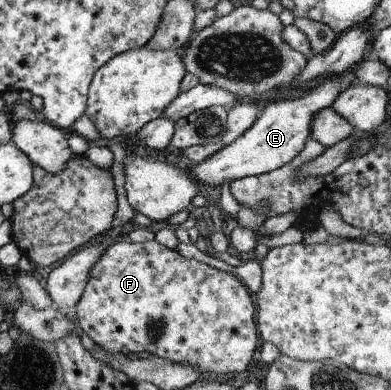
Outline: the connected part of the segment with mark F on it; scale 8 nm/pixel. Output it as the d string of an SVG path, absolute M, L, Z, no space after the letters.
M154 239L143 243L110 243L93 264L89 279L86 281L84 290L74 308L76 309L76 322L78 322L79 332L86 342L98 345L100 348L113 353L126 354L127 352L132 352L132 354L150 354L178 364L190 365L197 368L199 374L201 372L230 374L230 372L245 371L256 348L257 328L254 319L254 305L252 306L251 295L242 282L229 272L220 271L204 264L204 262L197 262L194 259L186 260L174 249L167 249L154 241Z

